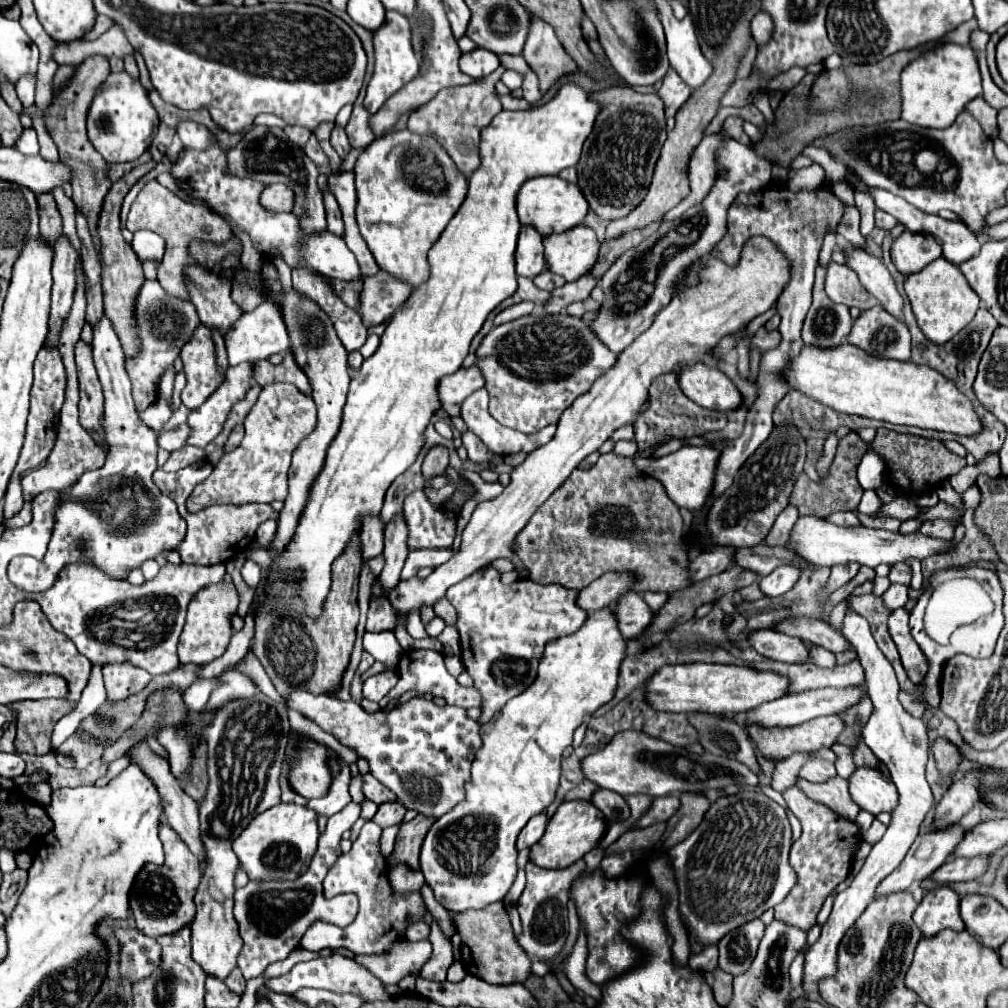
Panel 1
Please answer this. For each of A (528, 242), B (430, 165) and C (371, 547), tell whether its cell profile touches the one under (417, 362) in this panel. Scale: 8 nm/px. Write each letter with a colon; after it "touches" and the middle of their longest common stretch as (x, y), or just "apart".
A: touches (514, 252)
B: touches (440, 234)
C: touches (363, 519)

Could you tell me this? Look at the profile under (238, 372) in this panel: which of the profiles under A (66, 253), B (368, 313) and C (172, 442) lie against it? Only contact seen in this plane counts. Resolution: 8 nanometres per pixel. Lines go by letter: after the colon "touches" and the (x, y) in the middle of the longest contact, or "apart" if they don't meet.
A: apart
B: apart
C: touches (188, 434)

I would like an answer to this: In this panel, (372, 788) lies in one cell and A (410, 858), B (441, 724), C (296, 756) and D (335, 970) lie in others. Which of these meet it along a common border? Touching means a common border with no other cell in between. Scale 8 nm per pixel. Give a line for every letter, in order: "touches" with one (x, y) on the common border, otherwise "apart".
A: apart
B: touches (383, 785)
C: apart
D: apart

